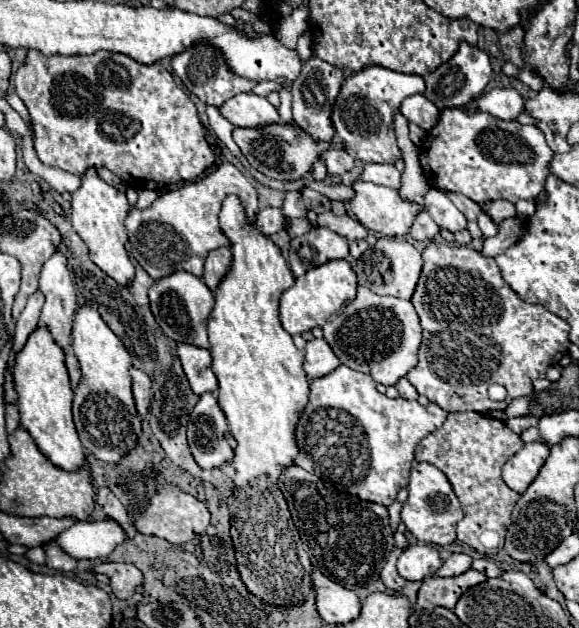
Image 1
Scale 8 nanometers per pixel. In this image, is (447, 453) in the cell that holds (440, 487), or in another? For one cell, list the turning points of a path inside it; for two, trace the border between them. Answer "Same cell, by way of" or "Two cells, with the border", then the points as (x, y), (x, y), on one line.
Two cells, with the border (418, 461), (433, 464), (446, 474), (450, 484), (452, 484), (452, 488), (454, 488), (454, 492), (456, 492), (456, 496), (458, 496), (461, 506)

